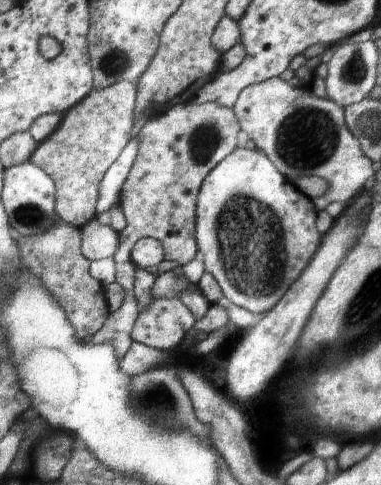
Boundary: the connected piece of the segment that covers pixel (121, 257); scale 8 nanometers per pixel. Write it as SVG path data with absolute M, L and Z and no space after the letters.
M187 102L172 106L167 112L154 115L141 128L137 135L137 156L118 200L126 225L118 232L118 247L113 260L117 274L115 282L121 286L125 300L107 317L103 328L90 338L91 342L115 346L121 359L131 346L133 324L140 311L133 292L134 266L130 264L136 242L145 237L157 239L163 244L164 260L177 262L180 266L197 256L197 195L207 174L235 150L239 130L236 111L216 102Z

